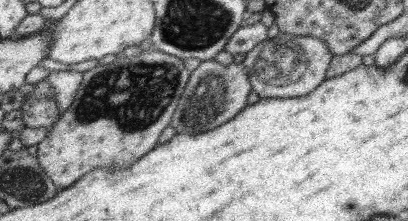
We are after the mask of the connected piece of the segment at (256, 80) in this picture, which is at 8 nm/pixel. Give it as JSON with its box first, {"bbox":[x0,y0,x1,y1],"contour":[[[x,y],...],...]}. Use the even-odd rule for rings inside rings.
{"bbox":[242,33,332,99],"contour":[[[280,33],[246,52],[242,65],[246,68],[252,89],[261,99],[291,98],[316,90],[326,79],[331,59],[332,54],[323,39],[313,35]]]}

